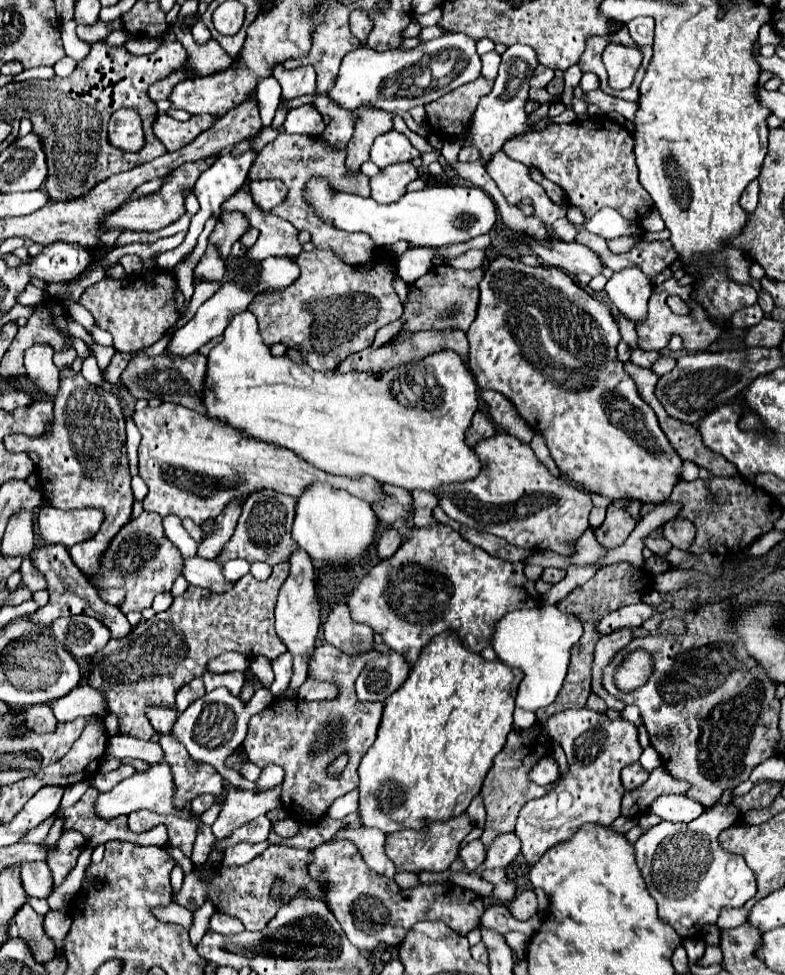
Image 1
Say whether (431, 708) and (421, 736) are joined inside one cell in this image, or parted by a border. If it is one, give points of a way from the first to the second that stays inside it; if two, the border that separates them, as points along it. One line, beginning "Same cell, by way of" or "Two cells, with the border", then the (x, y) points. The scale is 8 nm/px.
Same cell, by way of (424, 721)

